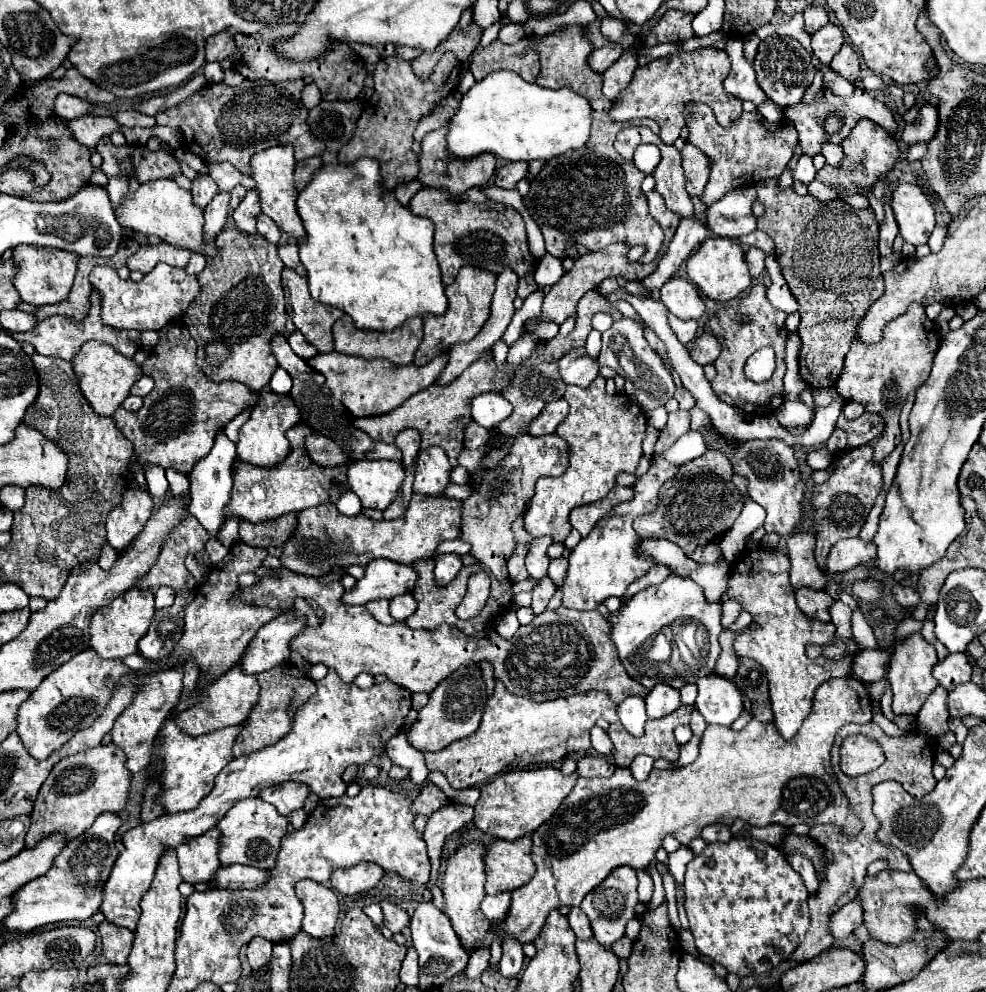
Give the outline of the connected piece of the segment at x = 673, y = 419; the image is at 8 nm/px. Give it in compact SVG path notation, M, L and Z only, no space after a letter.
M677 410L677 412L669 414L669 422L661 430L661 436L659 436L657 444L655 444L655 452L661 452L661 450L669 448L685 432L689 432L689 412Z

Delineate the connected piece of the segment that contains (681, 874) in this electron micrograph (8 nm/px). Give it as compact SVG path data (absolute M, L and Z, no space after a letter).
M681 846L677 852L673 852L673 854L669 854L669 864L667 864L667 868L669 868L669 872L673 874L673 878L679 883L683 884L685 877L685 866L687 866L687 862L693 858L693 852L691 852L691 848L687 848L687 846Z

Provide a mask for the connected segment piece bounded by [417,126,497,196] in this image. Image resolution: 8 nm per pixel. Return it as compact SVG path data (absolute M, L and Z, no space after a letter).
M443 126L441 130L429 132L423 138L423 142L421 142L421 154L419 154L419 160L417 160L419 162L419 176L417 176L417 180L425 188L447 190L453 196L461 196L467 190L471 190L473 186L487 186L487 182L495 174L497 158L493 154L481 154L481 156L473 158L473 160L455 160L445 150L445 132L447 132L447 126Z

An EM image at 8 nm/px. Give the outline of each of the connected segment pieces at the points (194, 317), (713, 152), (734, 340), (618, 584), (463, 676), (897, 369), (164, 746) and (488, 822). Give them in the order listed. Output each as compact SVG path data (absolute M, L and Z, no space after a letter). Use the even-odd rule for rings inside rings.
M225 228L225 232L221 232L221 236L217 236L215 246L217 246L219 254L207 258L205 270L197 276L197 280L201 284L201 292L197 294L193 304L185 310L183 322L199 346L197 348L197 366L205 372L205 376L209 380L213 380L213 382L233 380L233 382L245 384L253 392L261 392L261 388L265 388L269 384L271 374L277 368L277 360L269 348L271 336L273 336L273 332L285 332L287 314L285 314L285 298L283 298L283 286L281 286L281 270L285 268L285 264L281 262L279 254L277 254L277 244L269 244L269 240L265 240L263 236L245 234L237 228ZM211 340L229 340L225 344L231 346L231 350L233 350L233 354L219 368L211 368L205 362L203 348Z
M689 104L685 108L687 128L689 128L689 142L703 150L711 160L711 176L709 184L705 186L705 192L701 194L701 200L705 206L719 200L723 194L731 192L733 188L739 188L743 184L753 184L757 180L777 178L785 170L787 162L795 154L797 146L797 132L795 128L789 128L789 124L771 124L767 122L757 110L755 112L743 112L739 120L731 124L731 128L721 128L715 120L713 110L707 104ZM695 112L695 118L689 120L687 114Z
M757 290L749 294L749 306L743 308L723 308L719 310L715 316L711 316L705 324L705 332L713 334L723 350L719 354L719 358L715 360L715 368L717 368L717 376L711 382L715 394L729 394L735 402L735 406L749 416L773 416L777 412L777 408L781 408L781 402L785 402L783 398L783 376L785 376L785 318L787 314L773 308L769 304L769 300L759 294ZM741 318L747 318L747 322L741 322ZM763 346L771 346L775 350L777 356L777 368L773 372L773 376L767 382L751 382L743 368L745 362L751 354L755 354L759 348Z
M653 460L653 466L649 468L649 472L645 476L641 476L639 482L635 482L633 490L635 490L635 498L623 504L617 504L607 516L603 516L595 528L591 530L591 534L587 538L583 538L575 550L569 554L569 568L567 568L567 576L561 584L561 592L563 592L563 606L565 608L573 608L573 610L597 610L599 604L605 602L605 598L609 596L617 596L621 598L627 590L627 586L641 578L651 566L653 560L649 558L639 558L635 554L635 546L639 544L639 536L633 530L633 520L639 514L645 512L653 512L657 506L657 492L661 488L663 482L667 482L669 478L675 476L677 466L669 464L665 460Z
M469 664L465 668L457 668L457 672L451 672L441 684L437 684L437 690L429 694L429 704L419 710L419 716L413 724L413 728L407 730L407 740L417 750L443 750L455 740L463 740L473 736L477 732L485 702L487 702L487 684L481 674L479 664Z
M911 304L903 316L891 320L885 326L883 340L879 344L865 346L863 342L853 340L851 350L845 358L845 368L835 388L845 400L859 402L863 404L865 410L879 414L885 420L885 432L873 444L875 462L881 462L901 442L899 412L907 396L915 392L917 386L921 386L927 380L931 372L933 356L939 350L939 342L941 342L939 328L933 320L927 318L925 306L921 304Z
M165 720L153 742L149 764L149 768L155 772L155 780L161 786L155 796L155 804L163 808L163 814L177 814L197 808L197 804L211 792L215 776L233 760L231 746L239 730L241 724L201 736L187 736L173 720Z
M555 768L513 770L513 772L499 774L491 782L487 782L479 788L481 798L475 806L473 824L481 832L491 834L501 840L517 840L521 836L527 836L553 816L553 812L559 808L561 800L565 796L569 796L577 778L579 778L577 774L563 776Z

